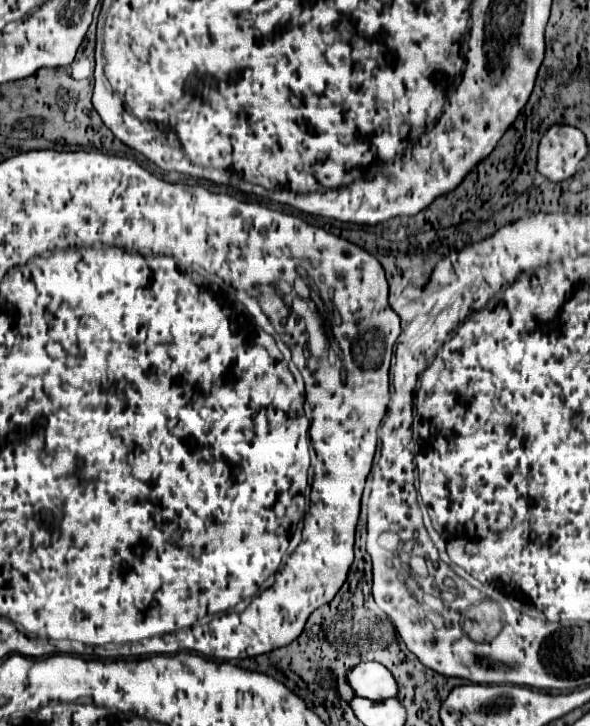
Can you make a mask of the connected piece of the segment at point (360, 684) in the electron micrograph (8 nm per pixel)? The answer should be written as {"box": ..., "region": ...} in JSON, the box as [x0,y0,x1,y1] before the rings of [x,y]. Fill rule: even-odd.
{"box":[347,661,397,701],"region":[[[365,661],[347,671],[347,683],[353,687],[357,697],[367,697],[371,701],[383,701],[397,695],[397,683],[391,673],[373,661]]]}

